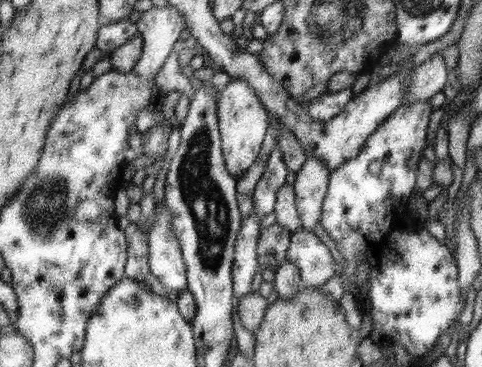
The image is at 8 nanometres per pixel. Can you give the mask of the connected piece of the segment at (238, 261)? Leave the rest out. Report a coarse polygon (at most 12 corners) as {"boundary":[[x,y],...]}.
{"boundary":[[252,211],[235,245],[232,277],[239,298],[261,272],[257,243],[262,220]]}

